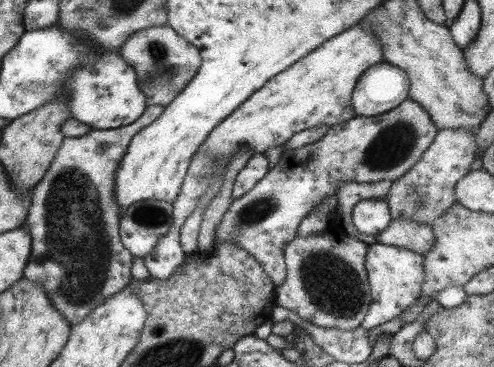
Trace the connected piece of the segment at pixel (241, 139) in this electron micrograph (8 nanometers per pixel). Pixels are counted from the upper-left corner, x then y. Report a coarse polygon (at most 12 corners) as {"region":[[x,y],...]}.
{"region":[[358,22],[254,90],[198,146],[172,224],[142,258],[166,279],[182,223],[219,157],[355,116],[360,74],[382,62]]}

